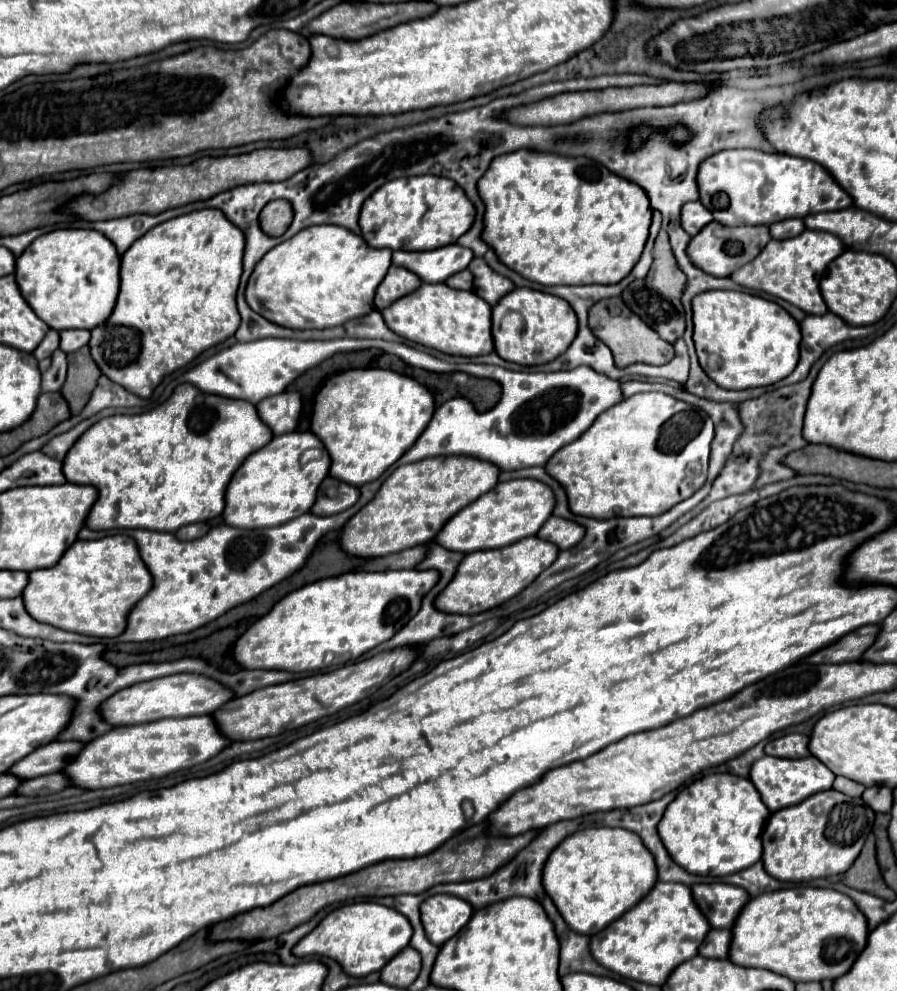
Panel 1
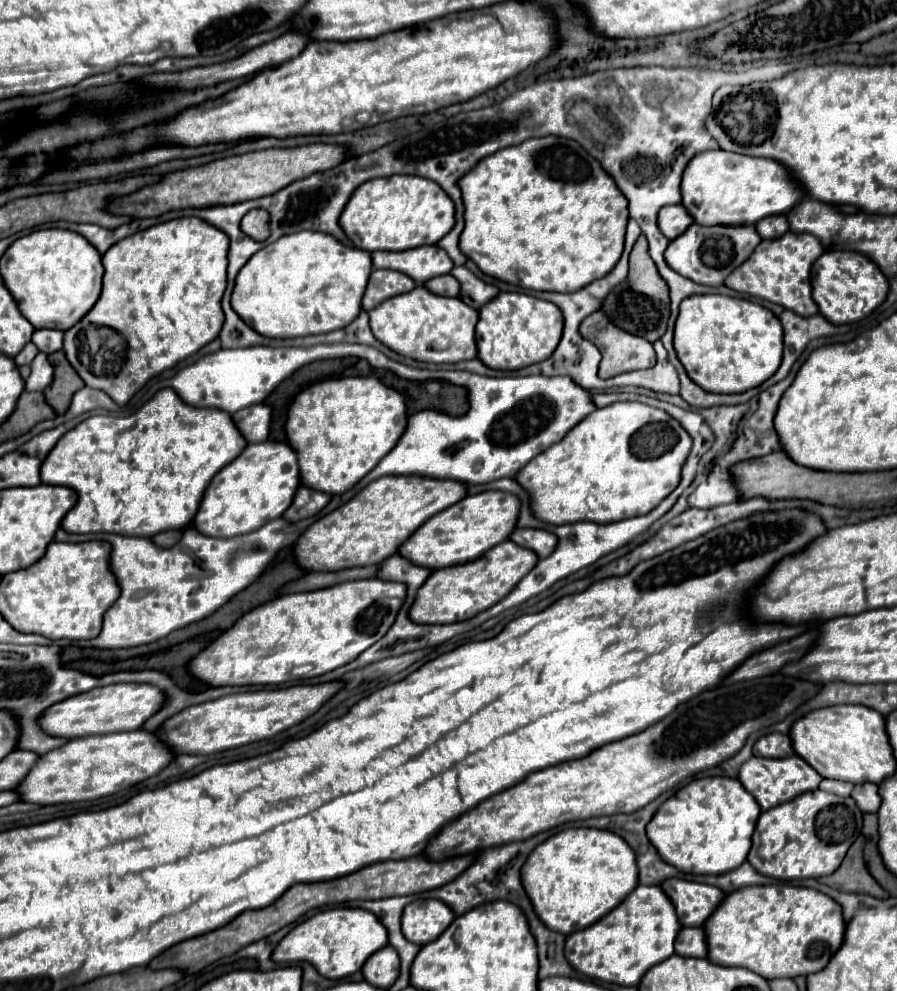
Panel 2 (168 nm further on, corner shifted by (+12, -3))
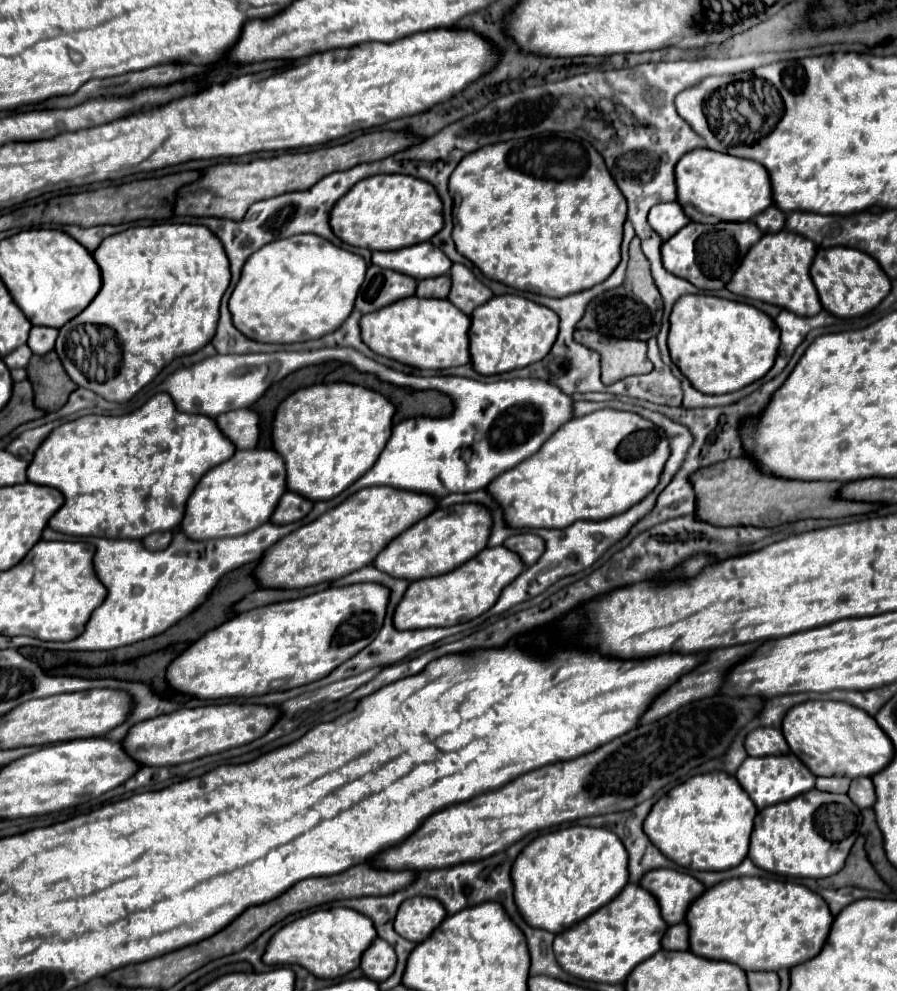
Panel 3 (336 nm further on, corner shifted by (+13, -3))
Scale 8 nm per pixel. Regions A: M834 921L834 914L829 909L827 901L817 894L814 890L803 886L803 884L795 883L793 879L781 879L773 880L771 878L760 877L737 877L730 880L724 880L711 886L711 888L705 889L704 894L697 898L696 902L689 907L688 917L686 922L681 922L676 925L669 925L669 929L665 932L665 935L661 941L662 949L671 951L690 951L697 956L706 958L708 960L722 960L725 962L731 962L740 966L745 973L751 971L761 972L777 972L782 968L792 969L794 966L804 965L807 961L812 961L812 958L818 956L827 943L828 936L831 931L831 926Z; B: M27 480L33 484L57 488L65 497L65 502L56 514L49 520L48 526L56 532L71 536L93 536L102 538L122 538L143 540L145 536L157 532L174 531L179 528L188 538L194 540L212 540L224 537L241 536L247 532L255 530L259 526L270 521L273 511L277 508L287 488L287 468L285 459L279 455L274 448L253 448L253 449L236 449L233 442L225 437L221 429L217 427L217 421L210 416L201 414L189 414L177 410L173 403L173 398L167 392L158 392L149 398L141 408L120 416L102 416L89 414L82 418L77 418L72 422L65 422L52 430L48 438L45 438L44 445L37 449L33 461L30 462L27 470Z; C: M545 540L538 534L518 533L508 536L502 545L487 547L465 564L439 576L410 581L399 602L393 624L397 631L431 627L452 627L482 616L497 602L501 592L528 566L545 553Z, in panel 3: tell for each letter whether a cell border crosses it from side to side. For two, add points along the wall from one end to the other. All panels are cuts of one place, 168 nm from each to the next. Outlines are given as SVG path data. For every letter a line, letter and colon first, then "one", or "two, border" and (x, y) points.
A: two, border (686, 922), (688, 925), (689, 950)
B: two, border (236, 449), (225, 461), (210, 469), (196, 483), (185, 504), (181, 523)
C: two, border (501, 545), (516, 553), (526, 566)

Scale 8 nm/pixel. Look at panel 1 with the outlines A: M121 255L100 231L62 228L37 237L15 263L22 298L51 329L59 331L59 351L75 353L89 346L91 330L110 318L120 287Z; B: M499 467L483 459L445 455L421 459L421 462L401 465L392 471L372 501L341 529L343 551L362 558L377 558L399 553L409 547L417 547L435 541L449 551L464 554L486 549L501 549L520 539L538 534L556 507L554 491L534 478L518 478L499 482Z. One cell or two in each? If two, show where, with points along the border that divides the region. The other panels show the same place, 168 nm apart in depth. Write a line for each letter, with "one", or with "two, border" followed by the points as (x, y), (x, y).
A: two, border (90, 330), (73, 328), (59, 332)
B: two, border (499, 482), (464, 506), (433, 539)

